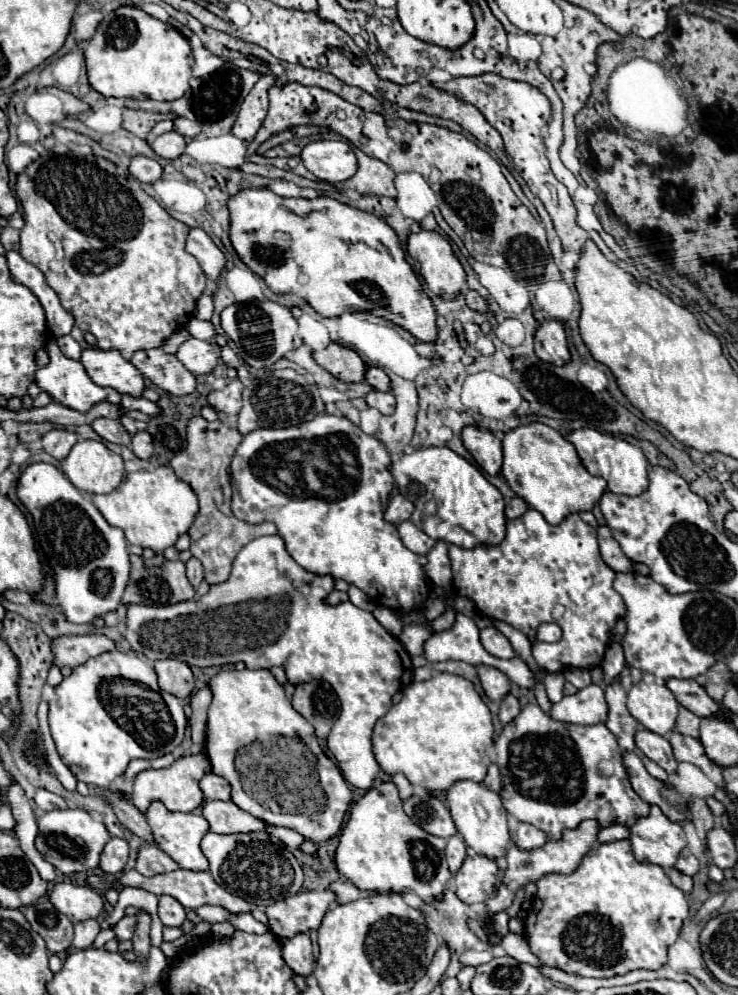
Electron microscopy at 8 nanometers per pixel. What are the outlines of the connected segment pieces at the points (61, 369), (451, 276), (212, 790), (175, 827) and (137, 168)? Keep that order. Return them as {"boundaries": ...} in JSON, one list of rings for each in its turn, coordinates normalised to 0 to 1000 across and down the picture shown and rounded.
{"boundaries":[[[[66,341],[66,345],[61,347],[61,353],[64,353],[64,357],[66,357],[66,365],[64,365],[61,369],[50,371],[50,375],[47,375],[47,385],[53,387],[56,393],[64,393],[72,403],[77,403],[77,405],[83,405],[83,407],[88,407],[88,409],[93,409],[93,411],[102,411],[102,413],[107,413],[107,415],[121,413],[126,407],[131,407],[131,405],[137,405],[137,403],[148,403],[148,405],[161,405],[161,403],[164,403],[164,397],[161,397],[156,391],[129,387],[129,385],[123,383],[123,379],[115,375],[112,367],[110,367],[107,363],[91,361],[91,359],[80,353],[75,341]]],[[[557,234],[551,254],[568,264],[568,274],[589,296],[617,301],[633,288],[633,278],[625,264],[619,262],[608,242],[595,234]]],[[[291,777],[278,779],[278,781],[270,785],[270,791],[272,791],[275,801],[278,801],[280,805],[289,805],[289,803],[310,805],[310,803],[313,803],[313,791],[310,791],[310,787],[308,787],[302,781],[291,779]]],[[[205,807],[196,821],[207,833],[215,853],[224,855],[229,861],[234,861],[234,865],[240,869],[245,869],[248,873],[262,873],[262,875],[283,873],[283,865],[278,863],[278,859],[272,857],[272,851],[270,851],[275,839],[283,835],[283,827],[278,825],[278,821],[264,819],[264,817],[229,817],[218,807]]],[[[183,156],[178,160],[178,164],[175,164],[175,174],[186,182],[205,186],[221,176],[221,170],[218,170],[218,166],[210,160],[202,160],[202,158],[194,158],[194,156]]]]}

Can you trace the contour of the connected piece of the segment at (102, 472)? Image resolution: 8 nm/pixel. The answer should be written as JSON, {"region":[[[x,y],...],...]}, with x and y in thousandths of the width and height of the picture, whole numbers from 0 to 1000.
{"region":[[[107,441],[85,463],[93,483],[121,497],[150,495],[169,479],[167,461],[137,443]]]}

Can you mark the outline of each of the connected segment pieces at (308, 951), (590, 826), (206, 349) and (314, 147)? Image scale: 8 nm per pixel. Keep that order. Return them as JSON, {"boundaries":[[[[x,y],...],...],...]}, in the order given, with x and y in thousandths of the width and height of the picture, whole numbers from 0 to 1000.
{"boundaries":[[[[405,938],[400,942],[378,942],[381,954],[383,954],[383,966],[402,978],[402,980],[419,980],[427,972],[427,960],[424,950],[416,938]]],[[[790,825],[782,833],[766,835],[760,845],[741,845],[741,847],[738,847],[736,851],[730,851],[730,853],[722,853],[722,855],[703,855],[698,849],[690,851],[690,855],[687,855],[687,867],[690,867],[690,869],[687,869],[682,887],[679,887],[673,899],[657,906],[657,910],[654,910],[654,920],[652,920],[652,922],[657,924],[657,934],[660,934],[660,942],[663,942],[663,948],[665,948],[665,950],[676,950],[676,948],[679,948],[679,942],[671,940],[668,934],[665,934],[665,922],[673,920],[673,918],[679,918],[679,916],[684,916],[687,912],[692,912],[692,906],[695,906],[701,893],[703,893],[706,889],[717,887],[717,885],[728,885],[733,879],[741,879],[741,877],[776,877],[776,875],[785,871],[787,863],[795,859],[795,853],[798,853],[798,849],[806,845],[812,833],[814,833],[814,831],[809,829],[809,825]]],[[[253,341],[243,353],[237,355],[240,361],[262,375],[262,377],[280,377],[291,371],[294,367],[294,351],[289,345],[283,343],[272,343],[272,341]]],[[[427,142],[408,152],[411,166],[435,182],[459,184],[481,176],[484,158],[470,142]]]]}

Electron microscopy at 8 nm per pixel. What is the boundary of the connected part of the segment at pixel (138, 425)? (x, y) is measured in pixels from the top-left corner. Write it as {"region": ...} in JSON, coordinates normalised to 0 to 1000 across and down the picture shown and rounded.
{"region":[[[167,417],[164,425],[167,425],[167,429],[172,431],[172,435],[175,435],[175,437],[183,437],[183,435],[188,435],[188,433],[196,433],[196,431],[199,431],[199,425],[186,423],[186,421],[175,419],[175,417]]]}

